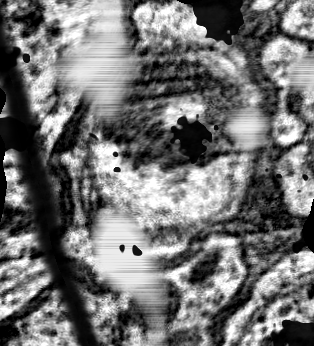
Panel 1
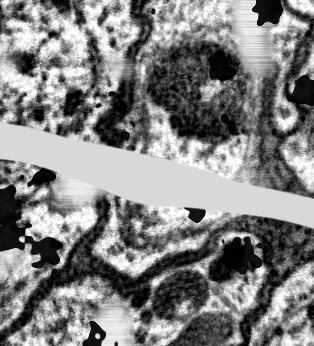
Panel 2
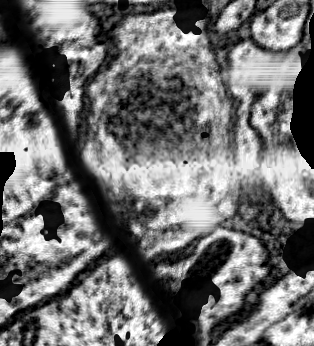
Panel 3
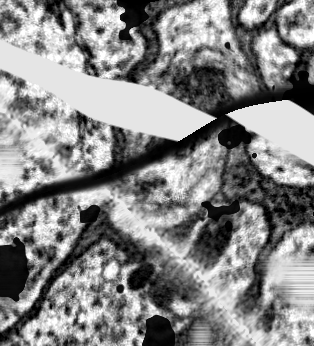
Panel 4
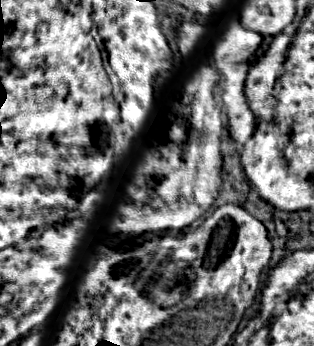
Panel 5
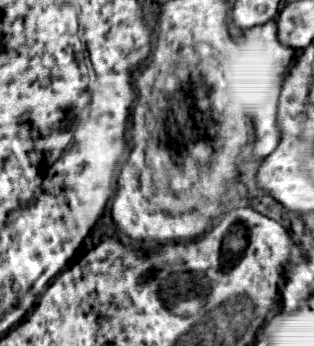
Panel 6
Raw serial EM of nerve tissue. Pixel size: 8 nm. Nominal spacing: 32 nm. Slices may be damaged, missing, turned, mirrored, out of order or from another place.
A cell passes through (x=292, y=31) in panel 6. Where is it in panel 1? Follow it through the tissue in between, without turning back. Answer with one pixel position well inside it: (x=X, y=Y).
(x=312, y=18)

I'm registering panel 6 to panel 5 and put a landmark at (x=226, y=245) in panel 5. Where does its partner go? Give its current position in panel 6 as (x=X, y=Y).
(x=238, y=248)

